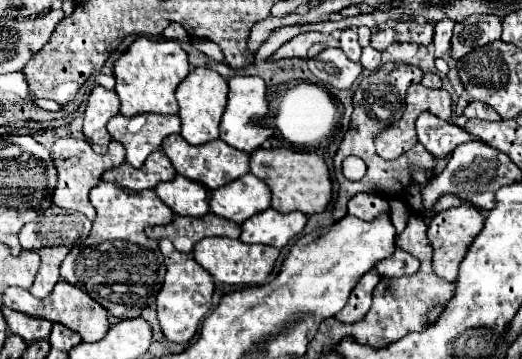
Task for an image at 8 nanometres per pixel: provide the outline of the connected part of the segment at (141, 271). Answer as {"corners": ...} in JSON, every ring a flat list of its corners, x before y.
{"corners":[[101,181,91,189,89,197,97,217,85,243,81,247,73,247,61,263,61,279,89,293,117,319,143,317,151,323,155,337,159,337,157,333,161,333,161,329,155,315,155,295,163,283,165,265,157,243,151,241,143,229,147,225,171,223,173,211,155,195,153,189,127,193,113,183]]}

